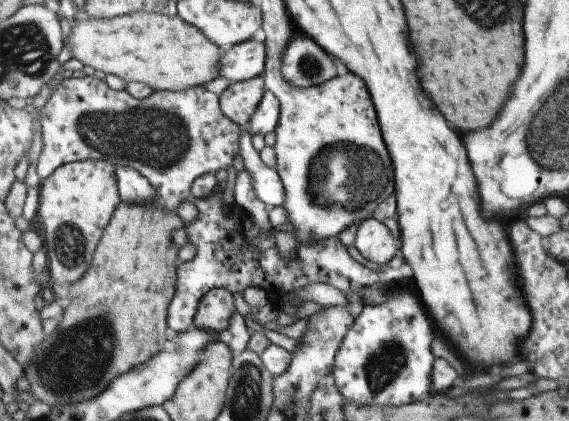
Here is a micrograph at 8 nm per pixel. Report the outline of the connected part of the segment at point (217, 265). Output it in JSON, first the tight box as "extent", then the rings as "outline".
{"extent":[169,187,378,335],"outline":[[[221,187],[208,198],[190,197],[190,202],[194,202],[198,208],[198,218],[185,227],[196,252],[193,259],[178,265],[177,294],[169,310],[172,335],[183,335],[194,330],[198,307],[206,294],[215,288],[224,288],[232,294],[240,295],[250,287],[262,288],[268,292],[278,312],[291,316],[303,304],[302,300],[288,300],[286,306],[282,306],[282,300],[286,294],[294,294],[308,284],[330,284],[346,296],[358,288],[378,285],[376,272],[356,262],[348,254],[348,246],[340,243],[339,236],[316,242],[312,246],[300,243],[296,248],[296,258],[282,258],[276,248],[274,229],[264,232],[240,205],[232,204],[226,208]]]}

